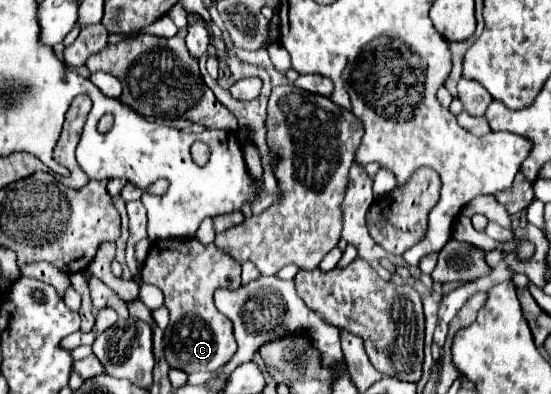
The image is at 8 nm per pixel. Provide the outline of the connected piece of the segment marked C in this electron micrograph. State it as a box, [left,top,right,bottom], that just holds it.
[143,239,241,373]

